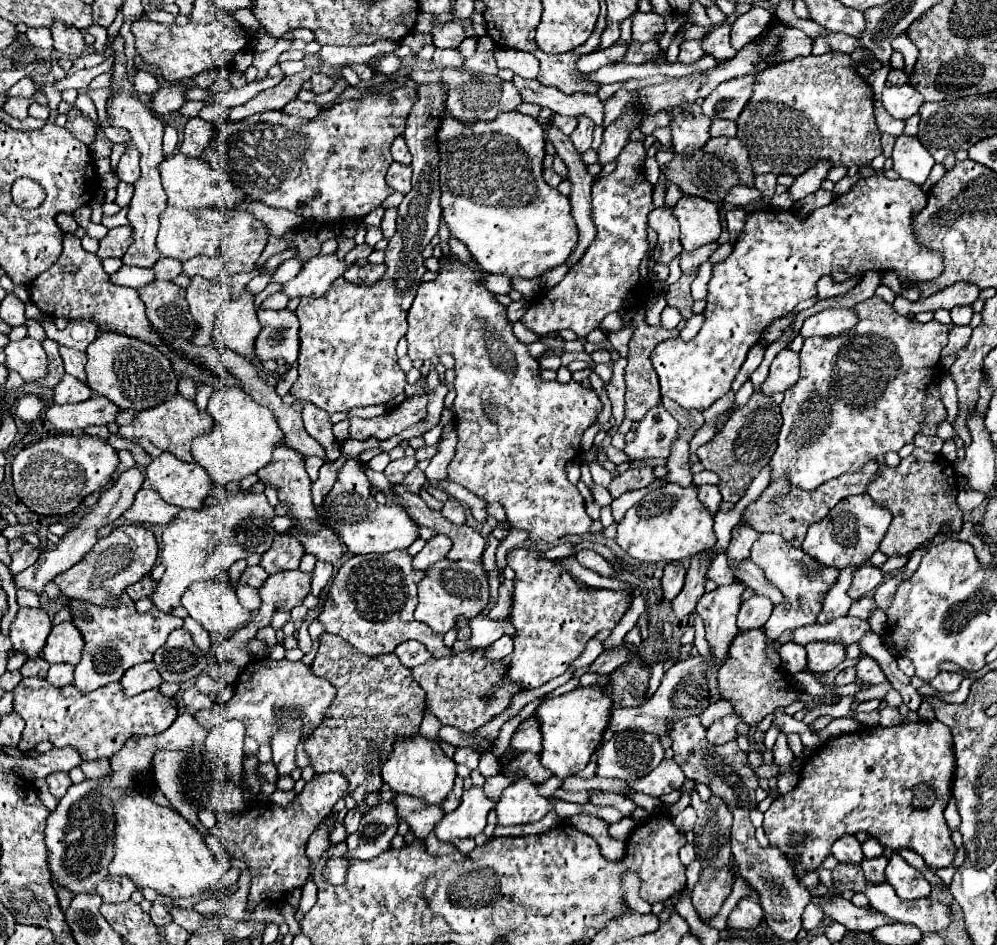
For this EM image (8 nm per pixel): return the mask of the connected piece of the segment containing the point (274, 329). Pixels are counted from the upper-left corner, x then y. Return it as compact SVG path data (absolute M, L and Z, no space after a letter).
M258 311L258 319L262 331L256 339L256 355L260 361L268 359L284 359L286 363L294 363L298 359L298 317L288 311Z

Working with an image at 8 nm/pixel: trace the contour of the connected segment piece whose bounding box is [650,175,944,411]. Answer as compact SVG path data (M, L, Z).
M878 175L878 177L860 179L848 193L836 197L836 199L834 199L830 205L826 205L826 207L814 209L808 217L800 217L800 215L794 213L794 211L778 211L778 209L752 211L752 213L748 213L746 225L744 225L742 233L738 235L738 241L734 243L734 251L730 253L730 257L724 259L722 263L712 265L712 279L710 279L710 283L708 283L706 309L704 309L704 325L702 325L700 333L698 333L692 341L682 341L680 337L676 337L676 339L666 339L664 343L656 345L656 349L652 351L652 357L650 357L650 359L652 359L652 365L654 365L656 373L658 373L658 377L660 377L660 391L662 391L662 395L664 395L664 397L670 397L672 401L676 401L680 407L684 407L684 409L688 409L688 411L690 411L690 409L696 409L696 411L708 409L716 399L720 399L724 393L730 391L730 385L732 385L734 377L738 375L742 363L746 361L746 355L748 355L750 347L758 343L766 327L768 327L774 319L788 315L800 301L816 297L816 295L818 295L816 283L818 283L818 279L824 277L824 275L832 275L832 273L836 273L836 271L846 271L846 273L850 273L850 277L860 279L866 271L876 271L876 273L888 273L888 271L890 271L890 273L896 273L900 281L932 281L932 279L936 279L936 277L944 271L944 255L942 255L940 251L934 251L934 249L928 249L928 247L920 245L920 243L916 241L916 237L914 237L914 231L912 231L914 215L920 213L920 211L924 209L924 205L926 205L926 195L922 193L922 189L920 189L918 185L914 185L914 183L906 181L906 179L894 179L894 181L892 181L892 179L884 177L884 175Z

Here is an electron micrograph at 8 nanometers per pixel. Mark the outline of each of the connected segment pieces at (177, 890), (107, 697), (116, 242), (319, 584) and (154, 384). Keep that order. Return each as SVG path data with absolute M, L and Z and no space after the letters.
M126 795L112 803L112 809L116 829L114 857L108 865L110 875L128 877L138 887L150 887L160 895L180 899L204 893L208 887L216 885L228 869L226 863L214 859L194 825L170 807L156 805L148 795Z
M28 677L14 689L14 709L26 723L19 748L29 750L48 741L54 747L74 747L82 761L110 759L134 735L156 735L178 717L178 705L158 689L126 697L120 683L108 683L92 693L80 693L74 685L54 687L46 679Z
M128 225L110 229L108 235L106 235L104 239L100 239L98 257L100 257L100 259L106 259L106 257L120 257L120 259L122 259L122 255L124 255L126 249L128 249L128 245L132 243L130 233L132 233L132 227L128 227Z
M316 561L316 569L314 569L314 579L312 579L312 595L320 595L320 591L328 585L330 577L332 577L332 563L328 561Z
M100 331L88 345L86 355L88 363L84 371L88 387L94 393L108 397L120 409L144 411L148 407L156 407L156 403L164 403L164 399L170 399L176 393L178 379L170 359L146 341L116 331Z

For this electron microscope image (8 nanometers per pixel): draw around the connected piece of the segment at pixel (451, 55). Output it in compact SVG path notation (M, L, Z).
M436 49L434 63L440 67L462 67L464 59L456 49Z

